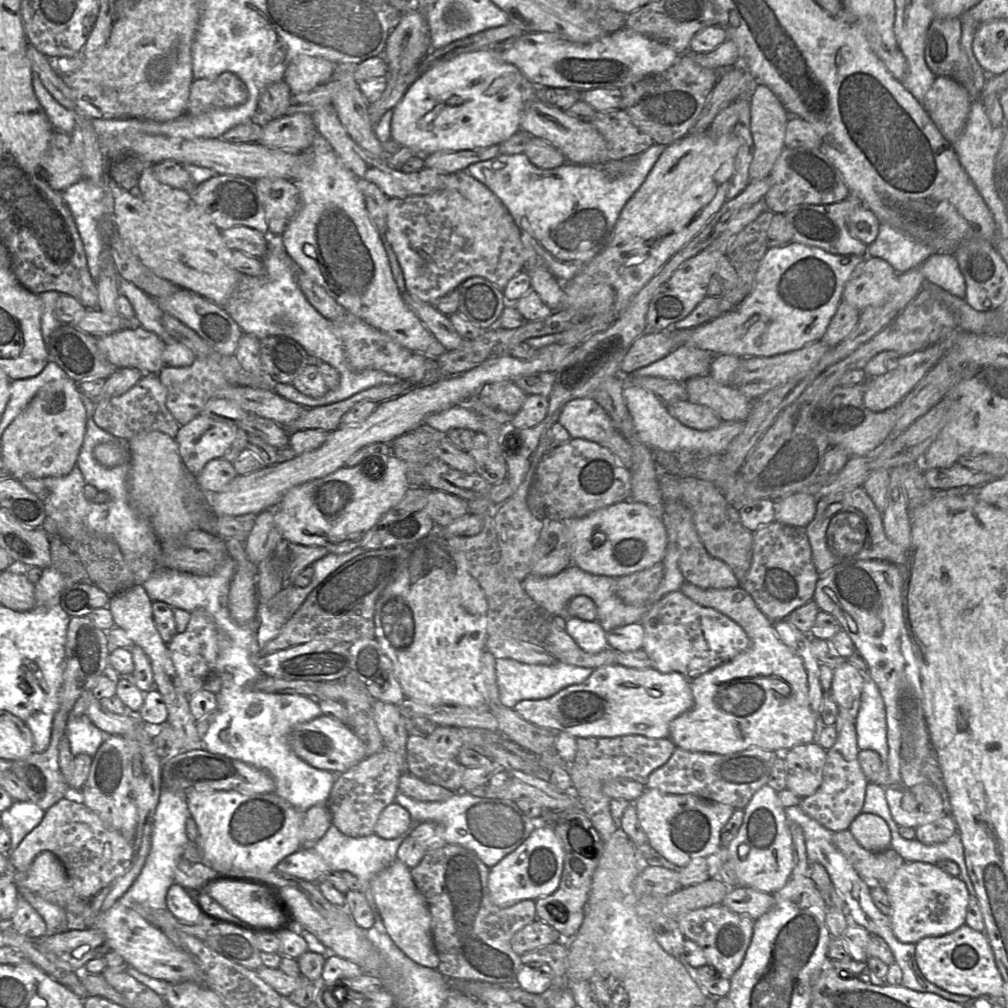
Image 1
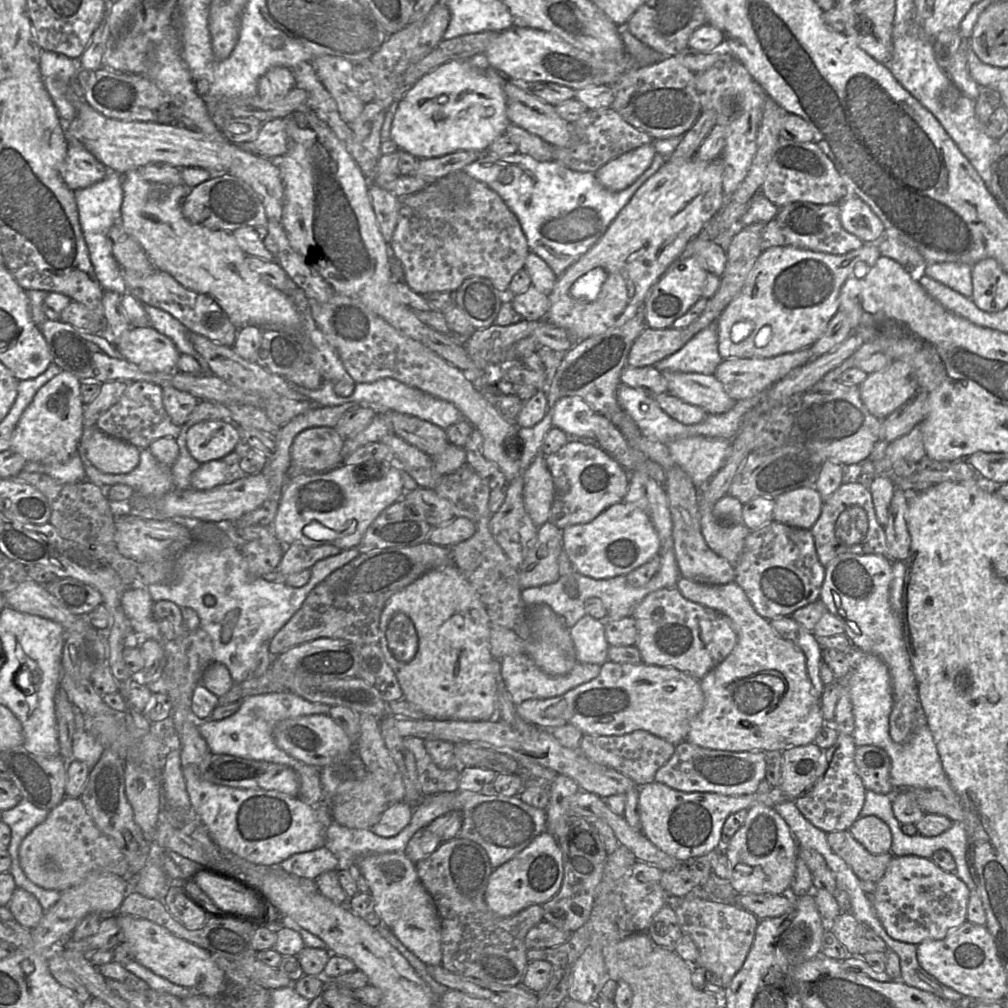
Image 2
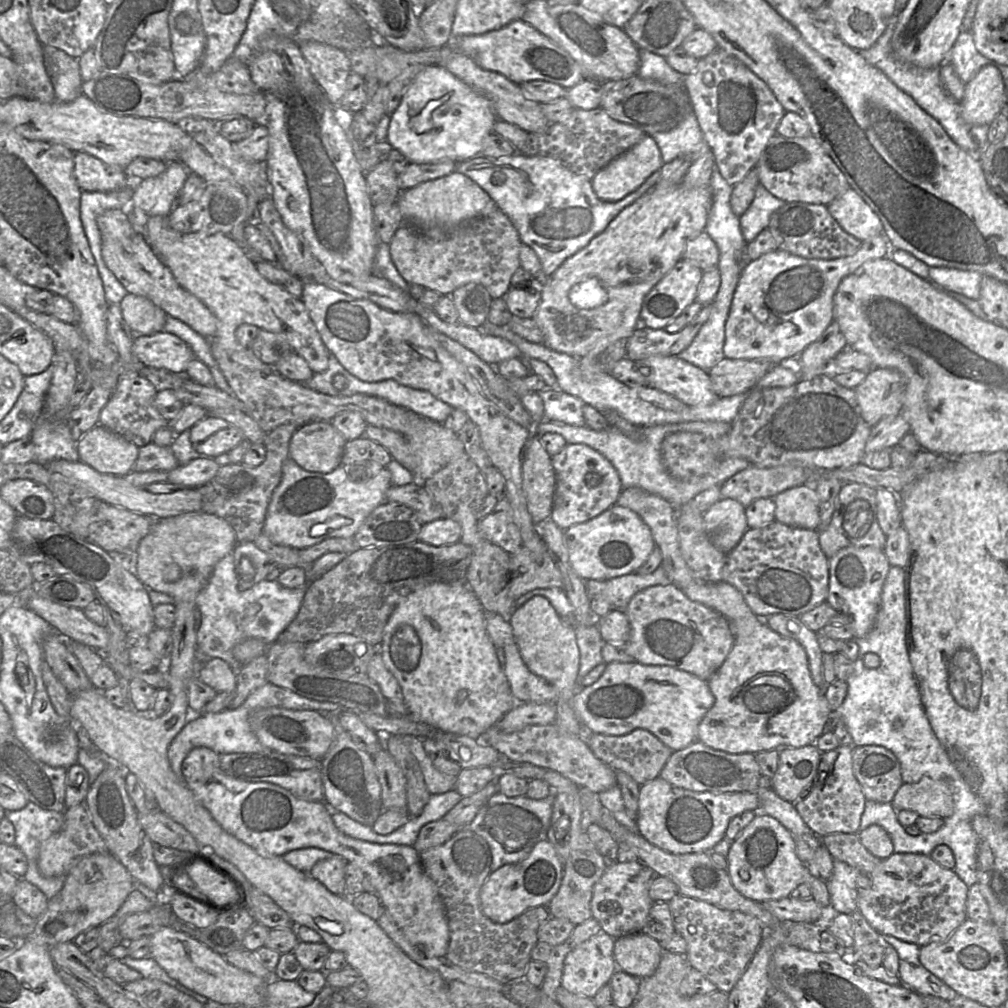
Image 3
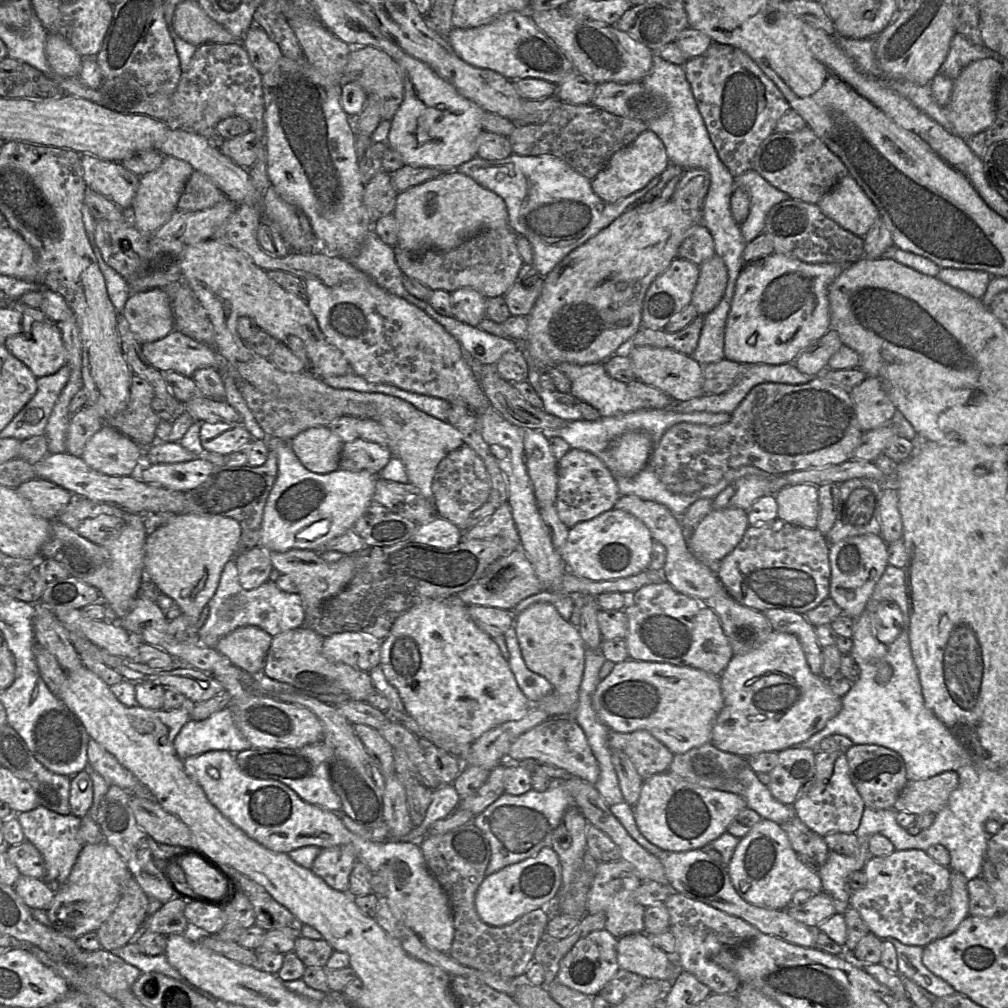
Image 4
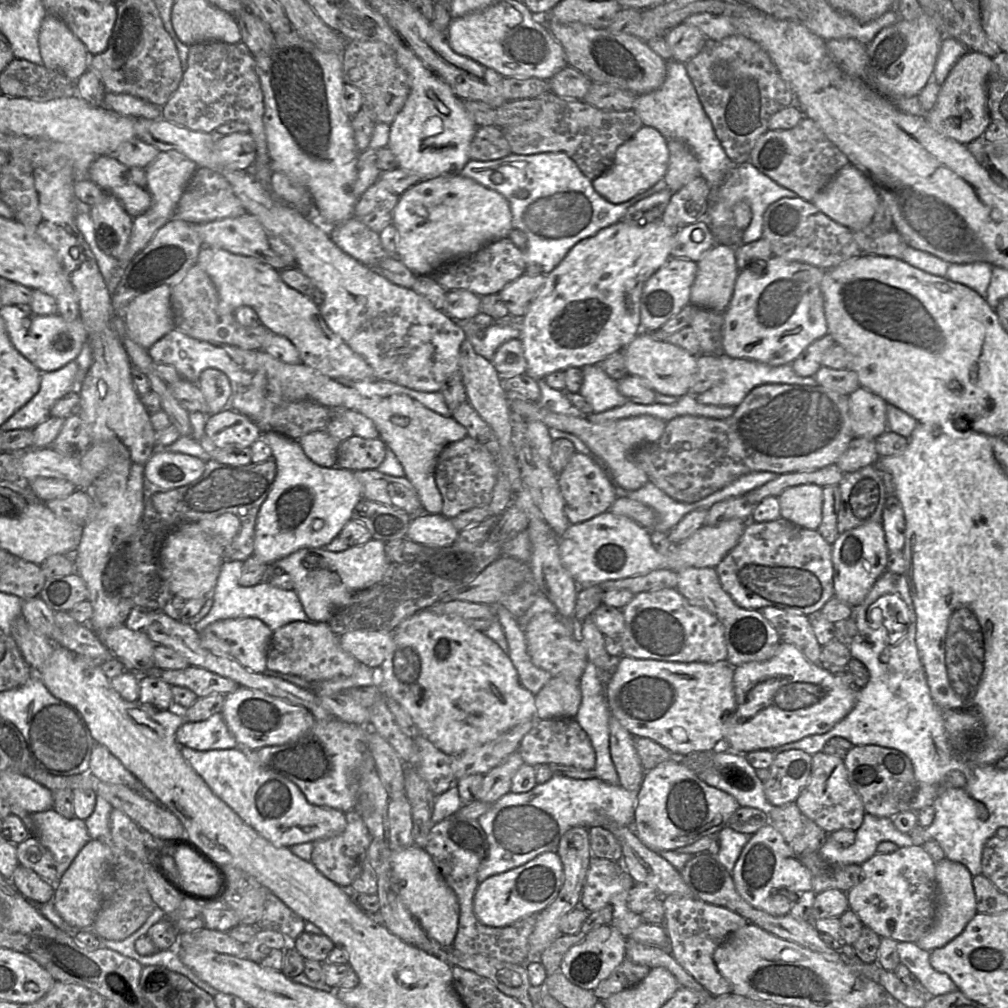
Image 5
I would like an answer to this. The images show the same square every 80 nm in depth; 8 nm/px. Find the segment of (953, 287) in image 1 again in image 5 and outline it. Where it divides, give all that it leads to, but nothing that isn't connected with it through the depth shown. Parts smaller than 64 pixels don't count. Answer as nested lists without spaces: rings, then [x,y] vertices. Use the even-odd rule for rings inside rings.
[[[984,262],[971,264],[950,264],[945,278],[962,284],[986,298],[991,280],[992,266]]]

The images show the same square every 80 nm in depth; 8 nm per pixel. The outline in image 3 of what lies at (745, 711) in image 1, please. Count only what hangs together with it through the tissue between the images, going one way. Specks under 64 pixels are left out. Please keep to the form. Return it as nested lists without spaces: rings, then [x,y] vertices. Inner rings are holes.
[[[695,582],[681,590],[690,600],[723,615],[733,628],[735,637],[724,663],[707,680],[715,701],[698,726],[697,741],[731,754],[780,751],[815,743],[830,725],[831,709],[823,689],[813,683],[804,648],[795,639],[772,630],[750,609],[741,592],[727,582]]]

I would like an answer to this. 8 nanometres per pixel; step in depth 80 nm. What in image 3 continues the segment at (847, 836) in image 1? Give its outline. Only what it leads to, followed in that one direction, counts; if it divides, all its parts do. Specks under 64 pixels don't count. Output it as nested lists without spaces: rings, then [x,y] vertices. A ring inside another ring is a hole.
[[[832,833],[822,837],[821,842],[834,860],[858,869],[861,874],[870,875],[881,861],[863,846],[857,834]]]

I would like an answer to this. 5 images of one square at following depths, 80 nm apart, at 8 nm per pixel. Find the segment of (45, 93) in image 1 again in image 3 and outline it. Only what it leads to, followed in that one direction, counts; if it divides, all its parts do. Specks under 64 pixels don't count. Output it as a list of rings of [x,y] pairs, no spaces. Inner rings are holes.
[[[44,46],[44,60],[52,80],[55,98],[71,102],[81,93],[83,83],[77,59],[54,47]]]

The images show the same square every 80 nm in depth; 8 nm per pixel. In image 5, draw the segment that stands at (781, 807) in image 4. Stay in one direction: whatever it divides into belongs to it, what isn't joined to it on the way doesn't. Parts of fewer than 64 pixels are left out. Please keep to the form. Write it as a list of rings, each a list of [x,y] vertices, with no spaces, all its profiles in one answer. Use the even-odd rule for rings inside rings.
[[[732,750],[720,753],[714,752],[711,767],[696,775],[709,786],[734,797],[740,807],[756,808],[768,815],[773,809],[773,806],[765,797],[763,782],[757,778],[756,770],[750,766],[744,754]]]

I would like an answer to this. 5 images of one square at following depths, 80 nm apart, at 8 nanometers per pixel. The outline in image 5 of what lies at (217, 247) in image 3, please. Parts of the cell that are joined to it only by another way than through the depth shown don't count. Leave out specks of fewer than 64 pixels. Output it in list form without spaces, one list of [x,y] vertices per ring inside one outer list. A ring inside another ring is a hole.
[[[203,246],[198,264],[214,283],[221,314],[234,314],[241,306],[252,308],[259,322],[269,332],[286,337],[296,347],[302,364],[331,379],[350,381],[375,380],[373,369],[363,357],[335,334],[325,323],[319,306],[310,298],[290,288],[280,277],[280,271],[253,257]]]

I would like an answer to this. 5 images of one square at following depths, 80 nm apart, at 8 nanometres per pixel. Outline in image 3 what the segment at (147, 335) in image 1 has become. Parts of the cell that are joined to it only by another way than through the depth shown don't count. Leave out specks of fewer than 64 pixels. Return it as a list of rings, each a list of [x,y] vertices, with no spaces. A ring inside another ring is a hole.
[[[163,331],[148,336],[135,335],[132,352],[147,368],[177,374],[185,374],[188,363],[196,359],[183,340]]]

